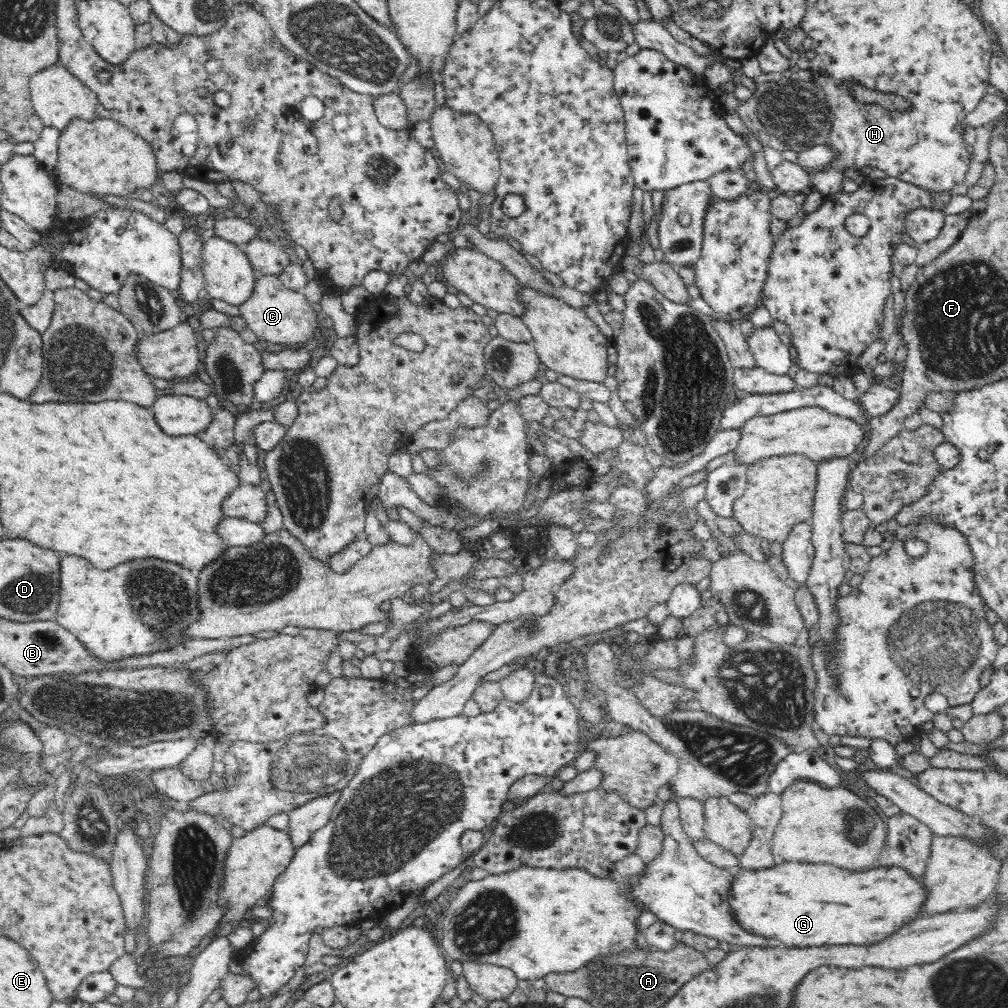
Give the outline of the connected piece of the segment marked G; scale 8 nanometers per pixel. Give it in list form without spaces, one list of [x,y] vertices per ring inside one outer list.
[[[786,862],[782,866],[772,866],[772,868],[764,868],[757,871],[751,871],[739,866],[732,870],[731,883],[729,884],[727,903],[729,906],[729,914],[733,921],[744,932],[758,938],[768,938],[772,942],[778,942],[786,948],[816,948],[816,946],[842,946],[842,944],[868,944],[868,942],[878,942],[882,938],[886,938],[888,934],[892,934],[896,928],[900,928],[906,920],[912,920],[918,910],[920,904],[924,902],[925,890],[923,886],[918,884],[916,880],[908,878],[907,871],[903,868],[892,868],[892,870],[870,870],[870,872],[848,872],[848,870],[840,870],[834,866],[826,866],[826,864],[800,864],[800,862]]]

